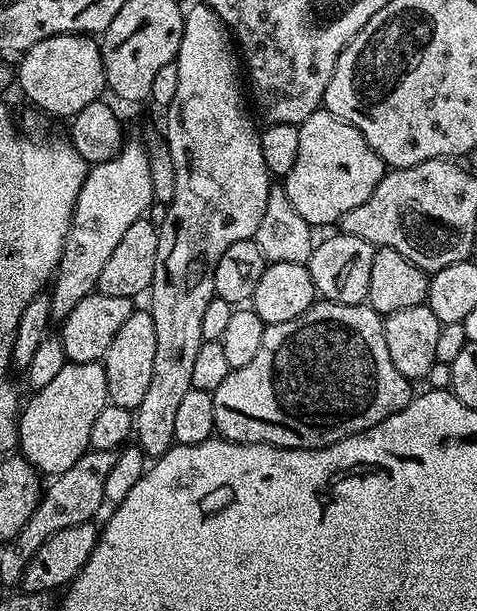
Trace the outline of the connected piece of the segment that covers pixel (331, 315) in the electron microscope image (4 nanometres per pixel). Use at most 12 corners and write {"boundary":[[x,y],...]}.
{"boundary":[[370,305],[266,326],[224,441],[324,449],[410,403]]}

